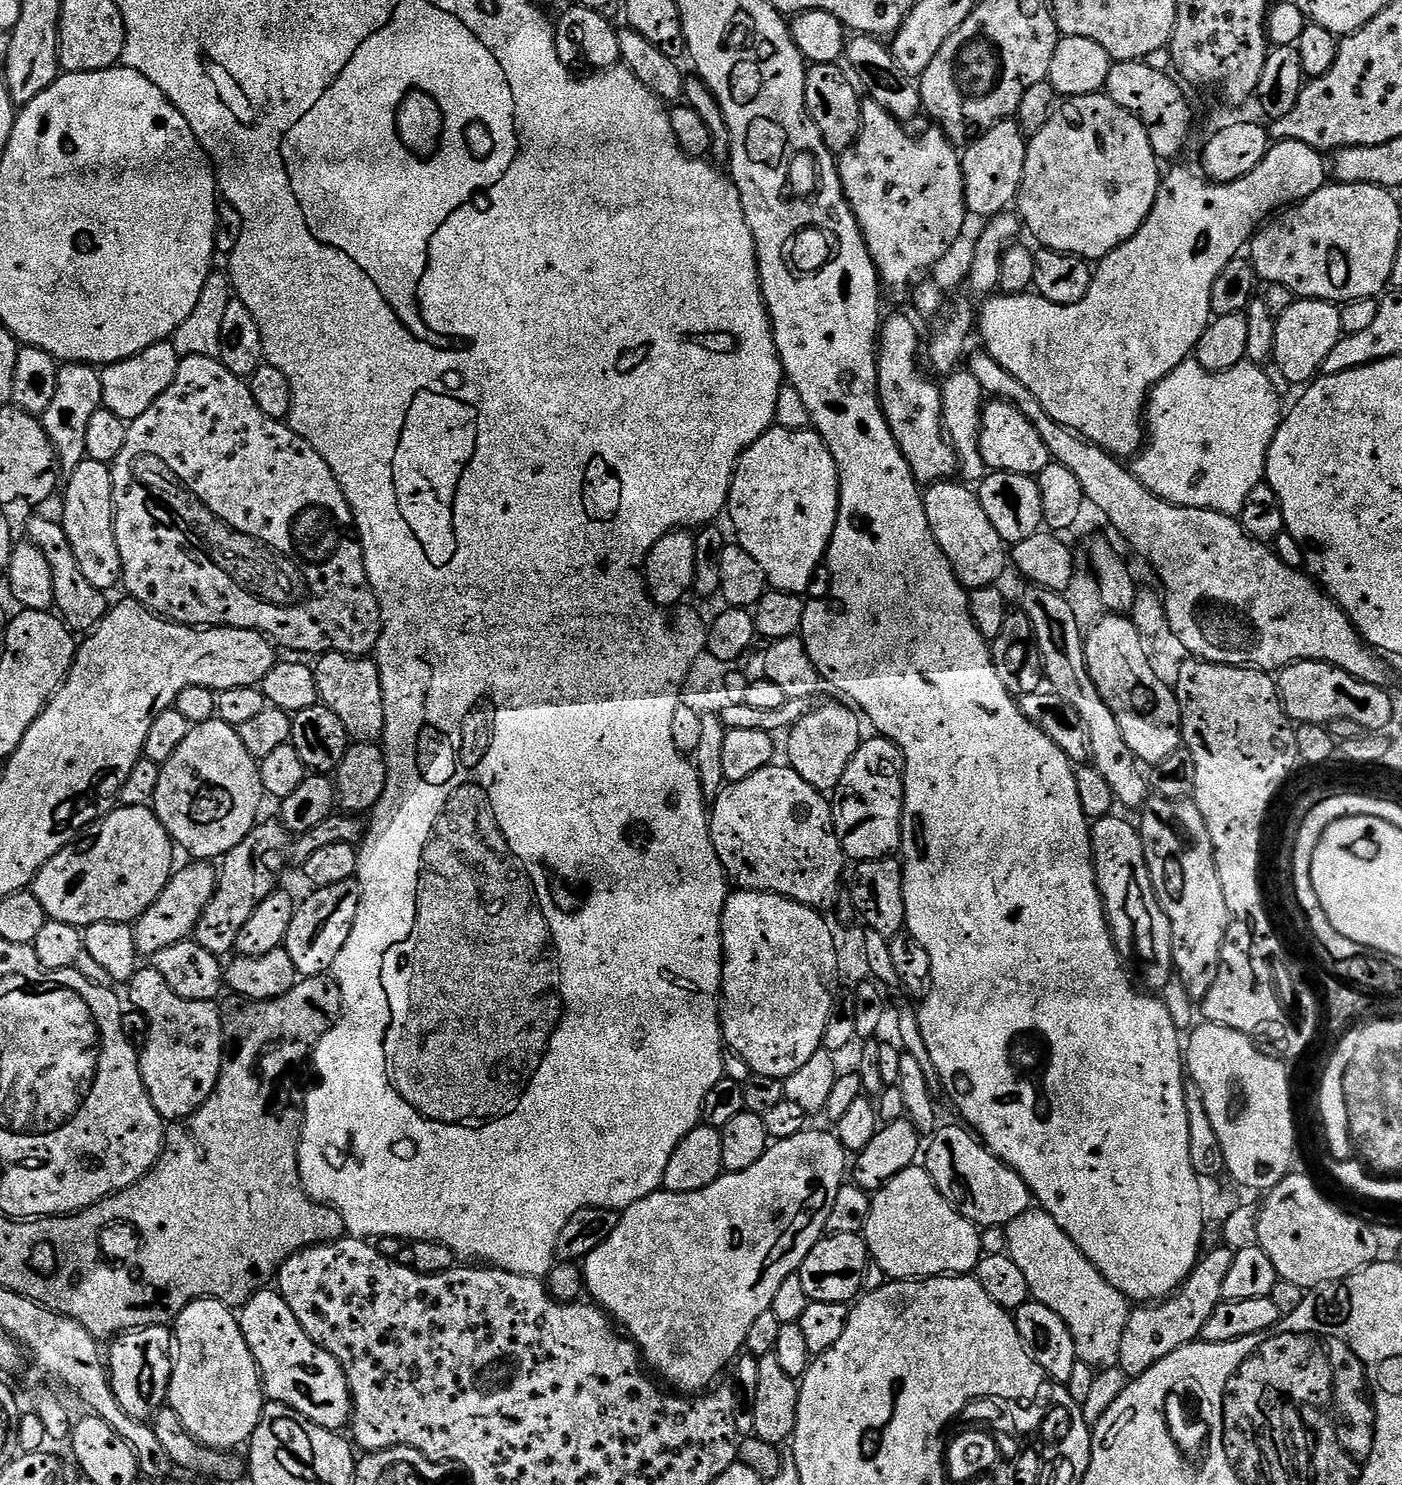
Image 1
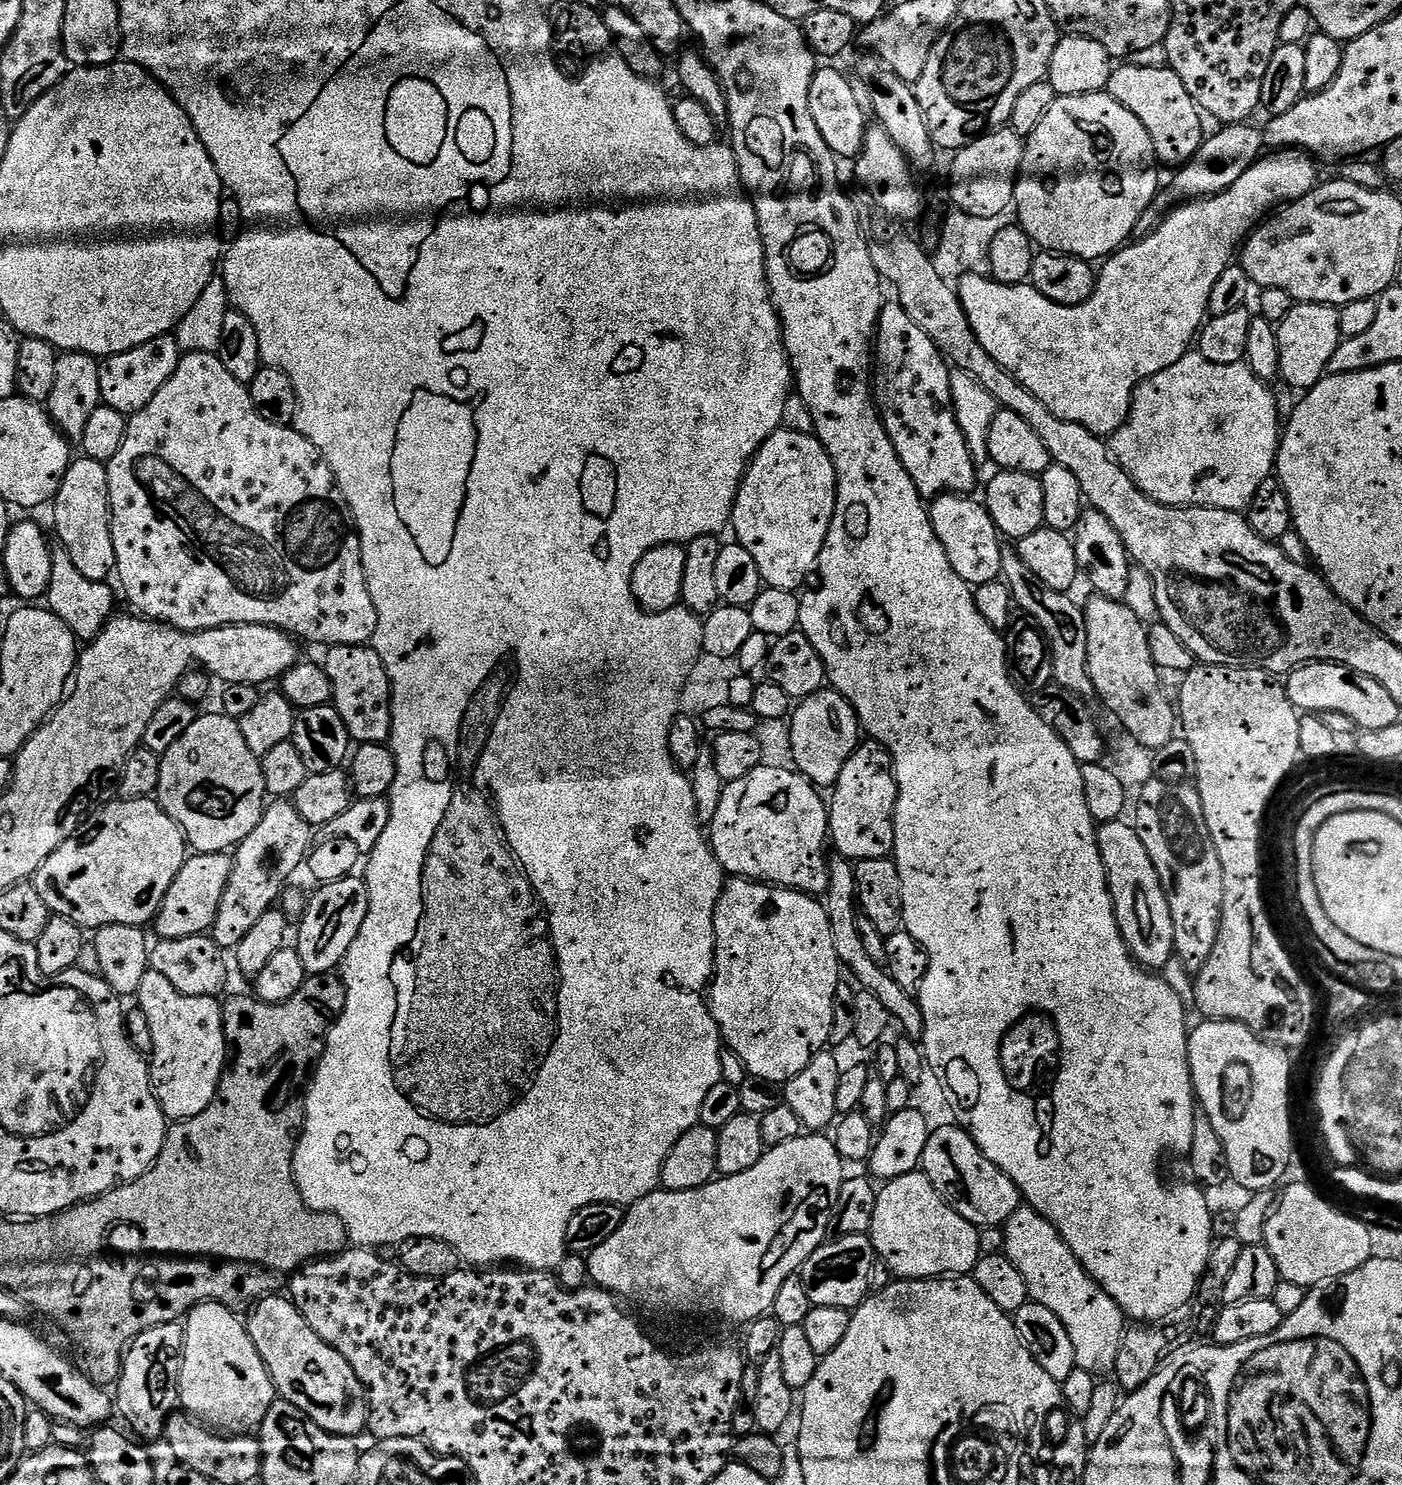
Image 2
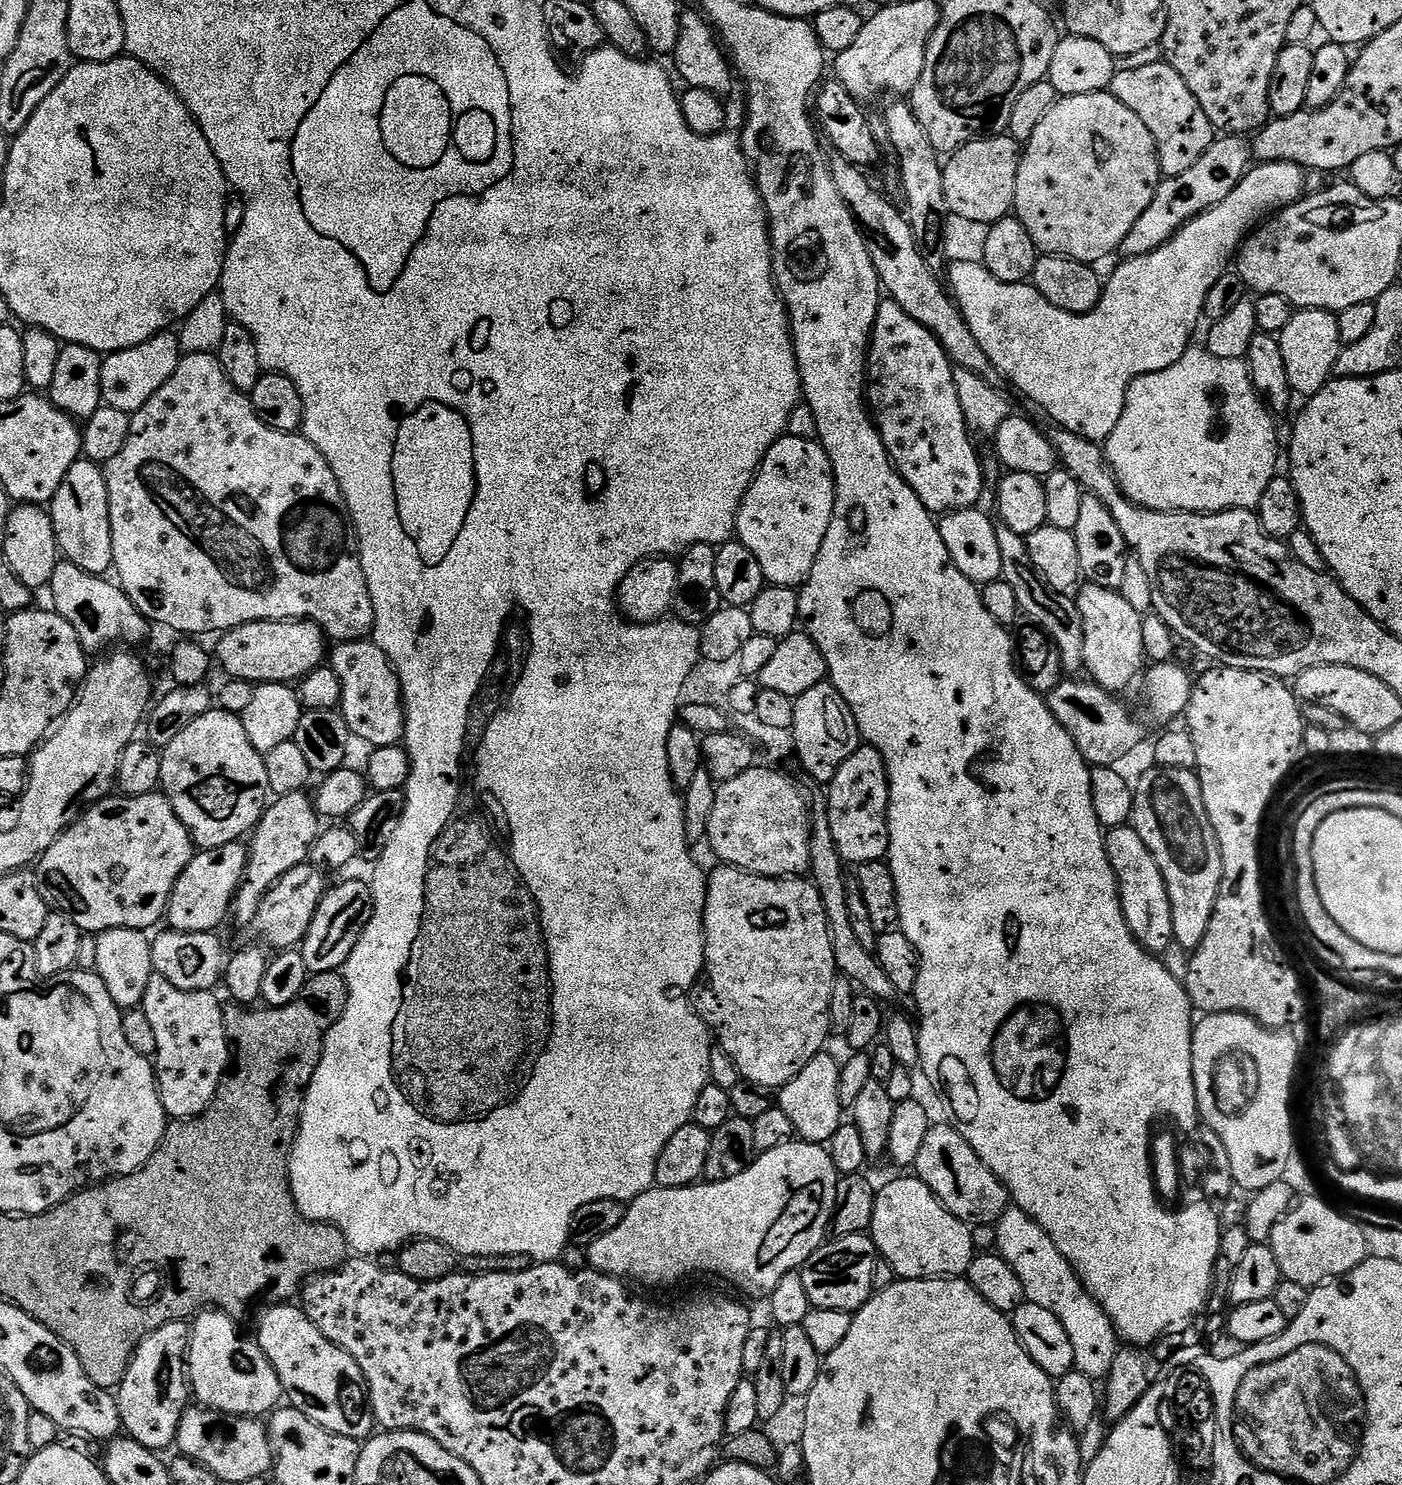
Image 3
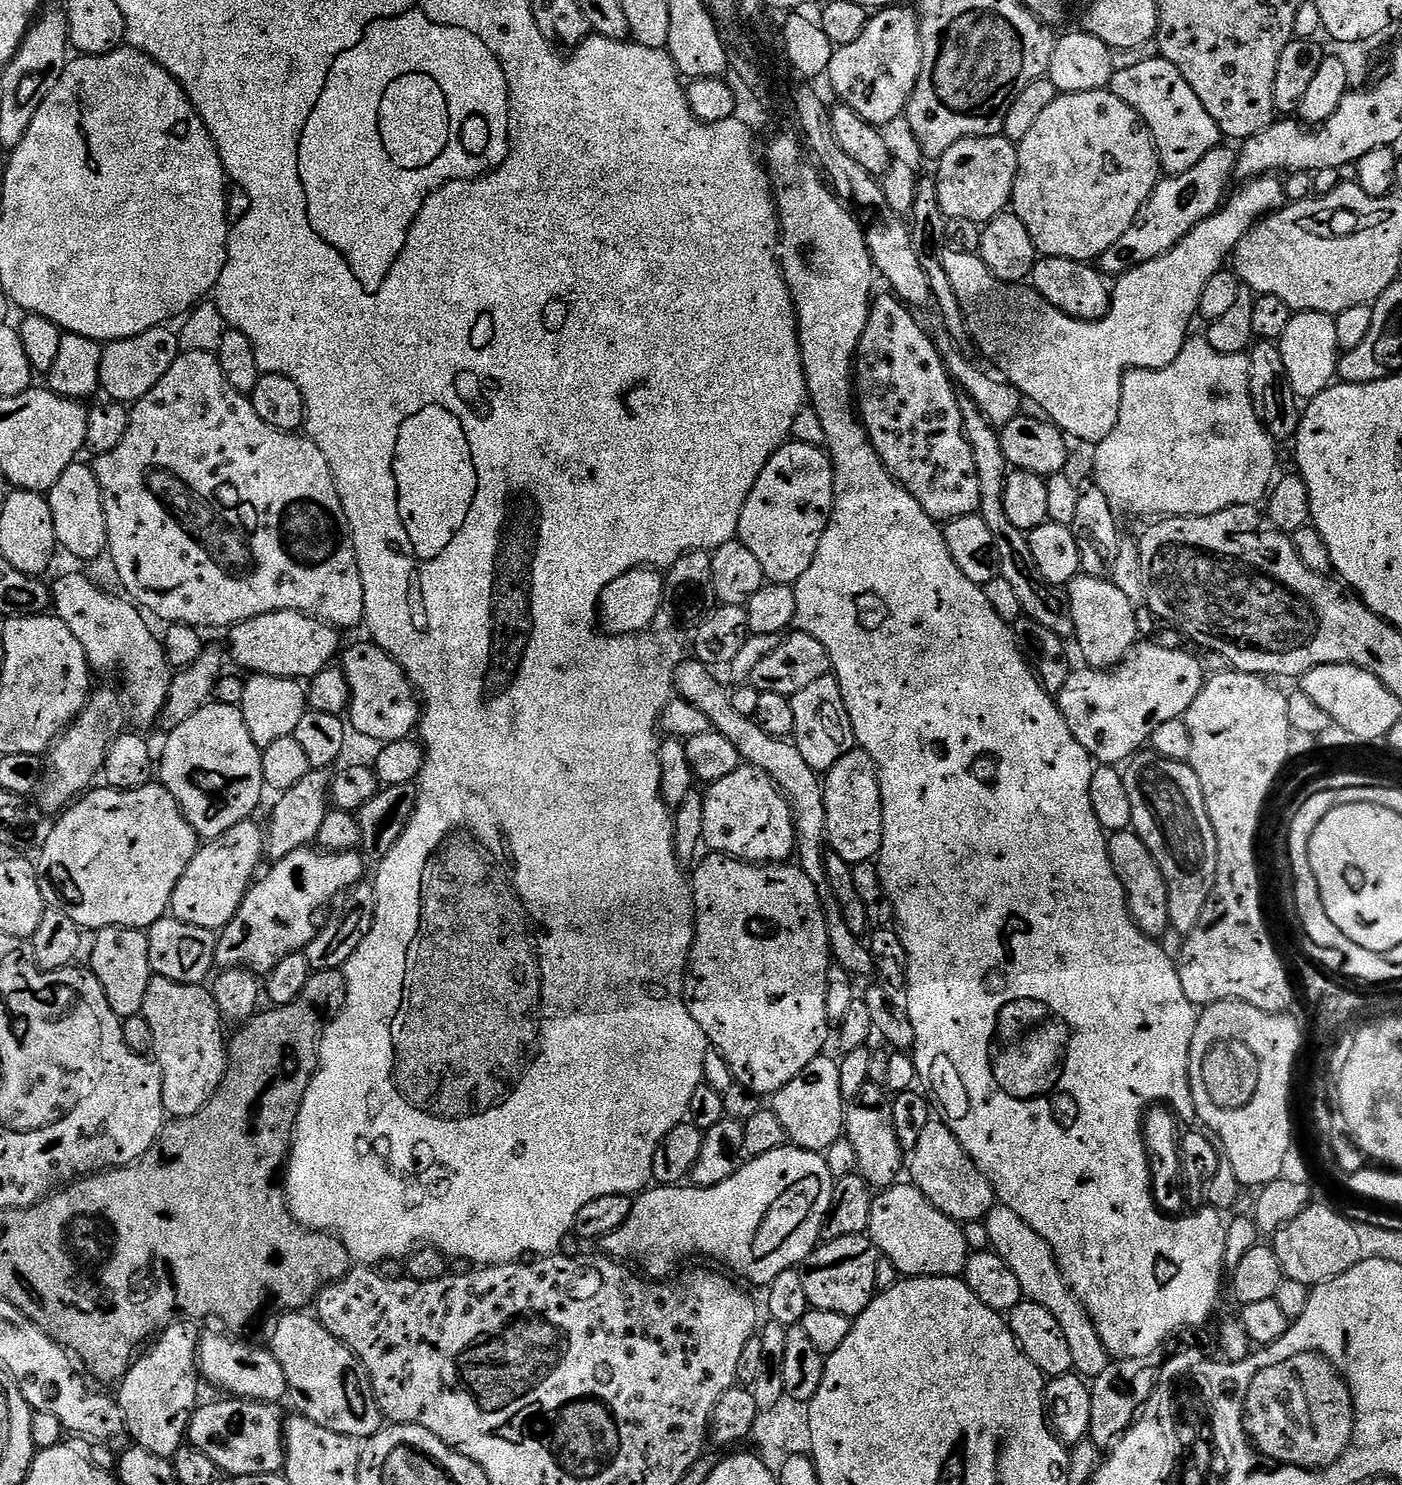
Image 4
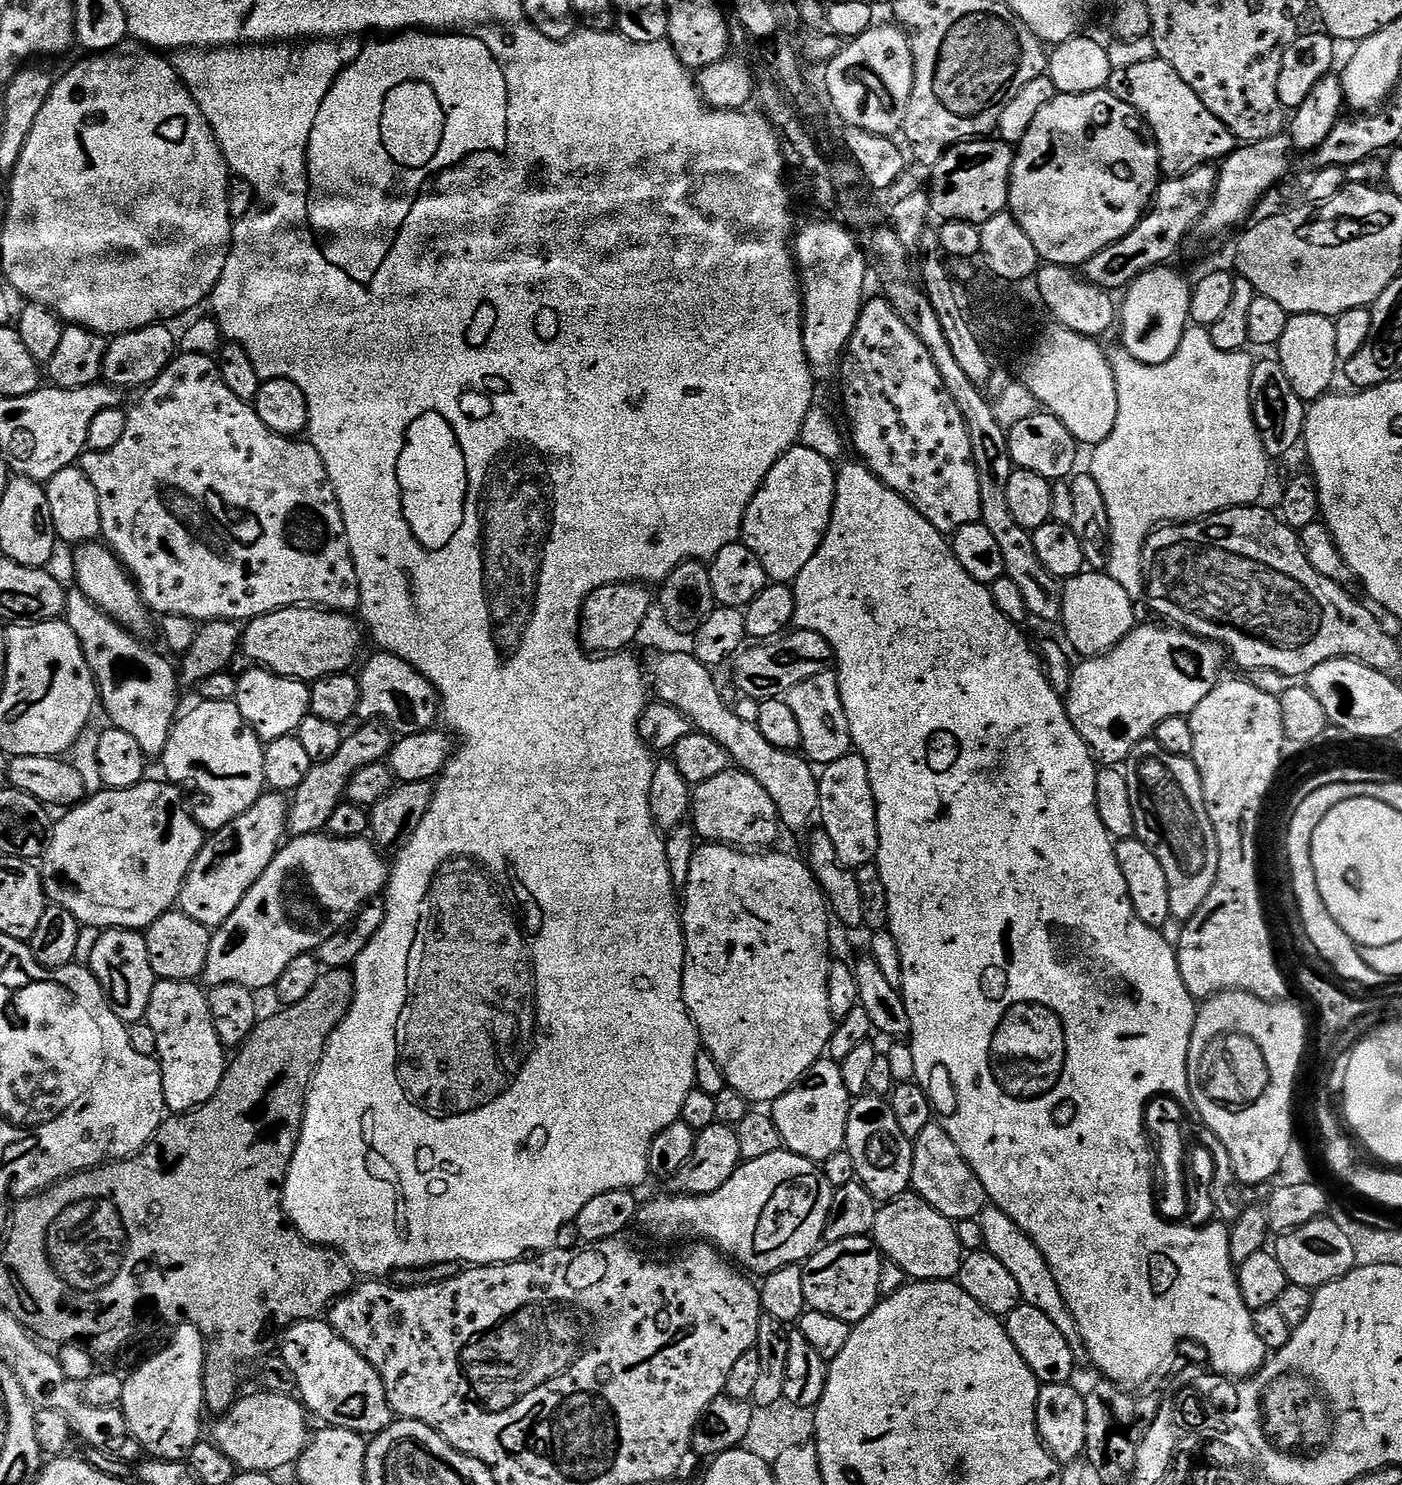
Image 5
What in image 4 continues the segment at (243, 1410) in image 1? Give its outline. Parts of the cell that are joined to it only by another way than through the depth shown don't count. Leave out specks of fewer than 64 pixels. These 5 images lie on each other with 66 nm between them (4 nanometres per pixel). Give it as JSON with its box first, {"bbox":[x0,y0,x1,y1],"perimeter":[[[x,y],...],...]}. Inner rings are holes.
{"bbox":[198,1335,288,1402],"perimeter":[[[205,1335],[201,1339],[198,1349],[198,1372],[207,1383],[209,1380],[214,1387],[221,1388],[224,1391],[221,1393],[232,1398],[280,1402],[280,1399],[283,1401],[288,1395],[286,1374],[282,1374],[282,1366],[278,1366],[278,1362],[272,1357],[272,1353],[267,1347],[255,1348],[252,1344],[239,1344],[238,1341],[231,1340],[228,1336]]]}

